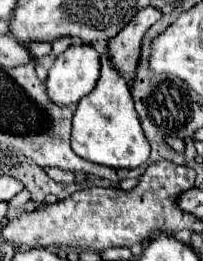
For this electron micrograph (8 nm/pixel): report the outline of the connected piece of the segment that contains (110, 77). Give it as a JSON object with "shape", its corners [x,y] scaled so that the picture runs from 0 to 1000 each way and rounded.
{"shape":[[[527,192],[498,215],[498,276],[468,337],[399,375],[360,437],[350,567],[379,598],[438,621],[557,644],[675,644],[734,605],[734,544],[695,498],[645,345],[626,337],[616,299],[557,253]]]}

